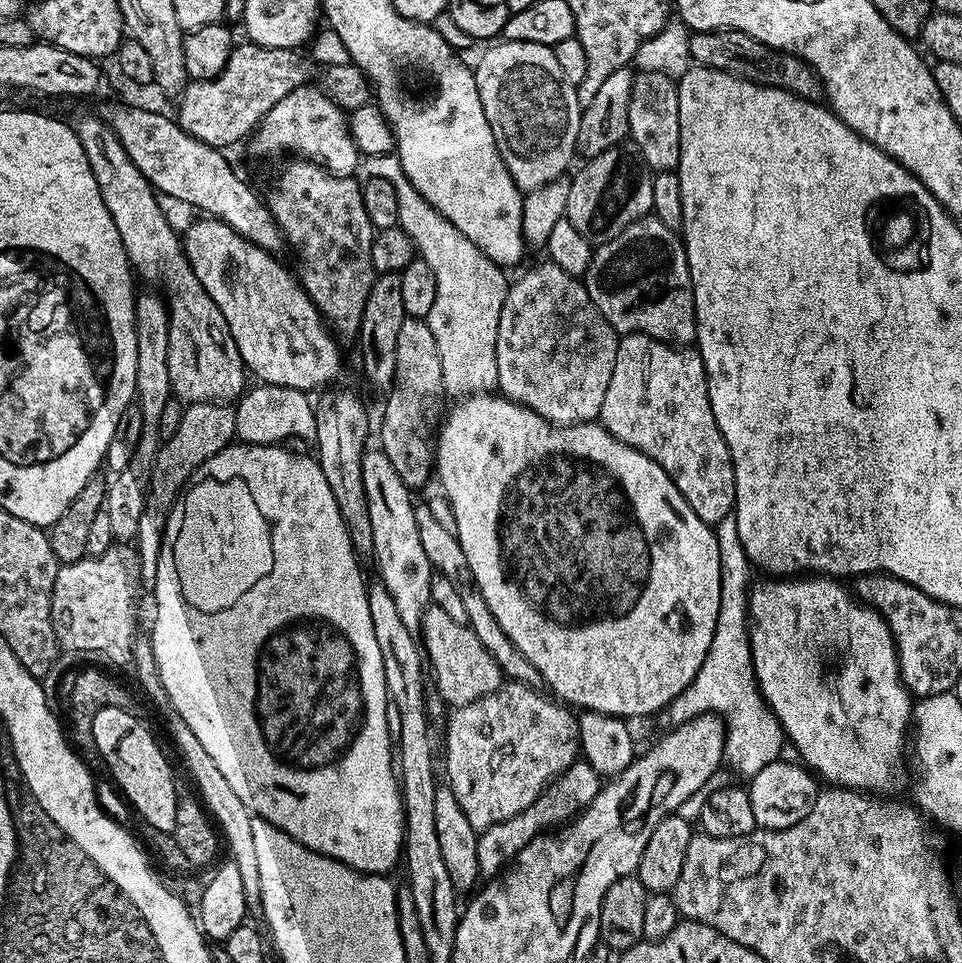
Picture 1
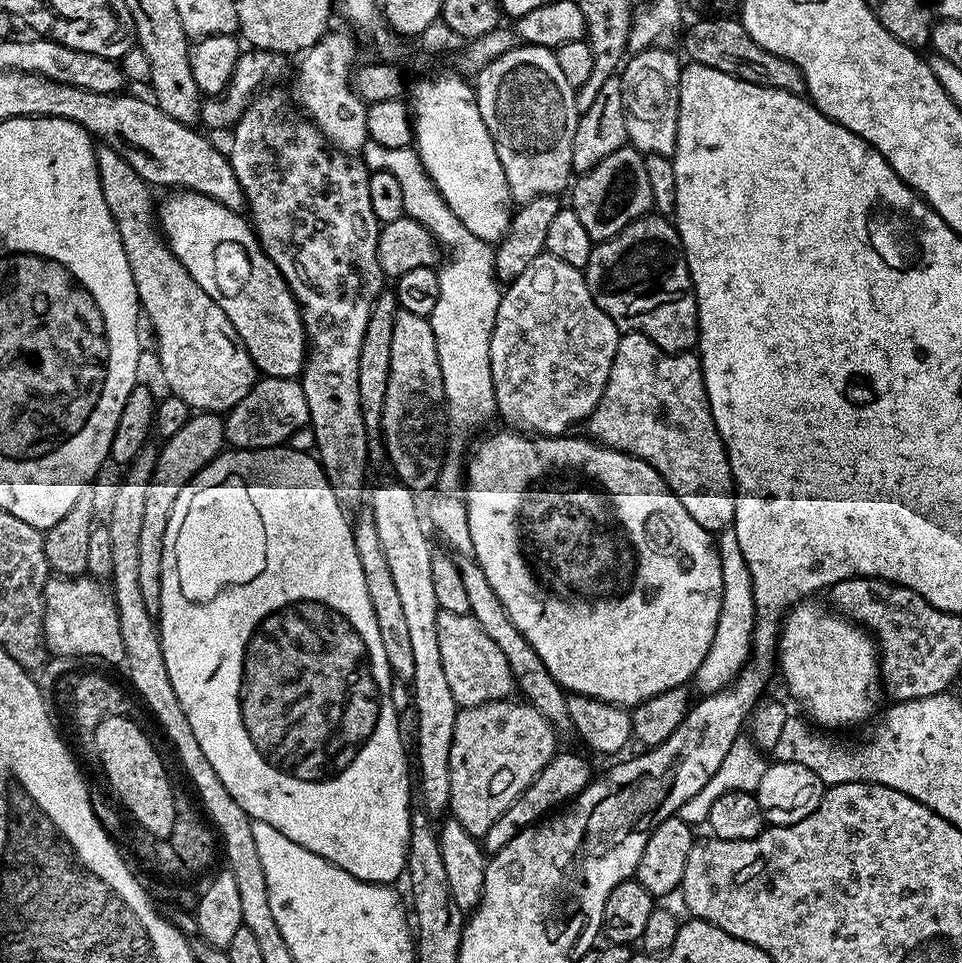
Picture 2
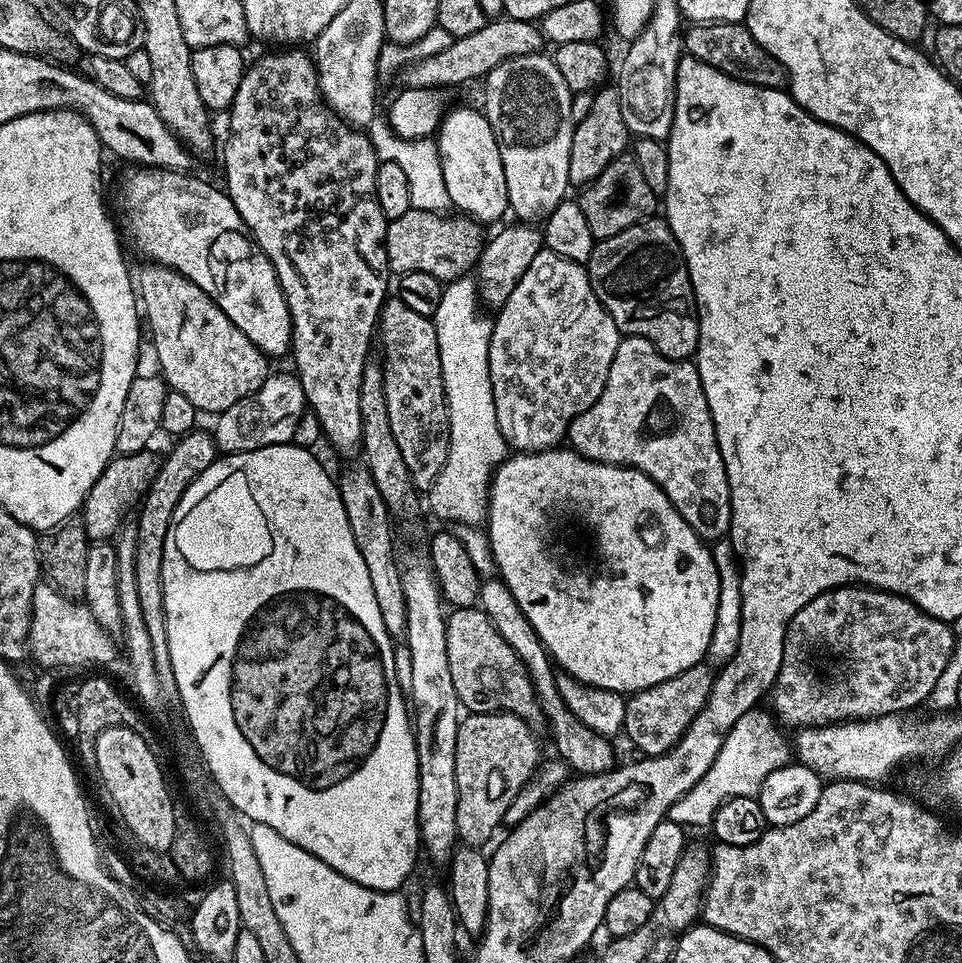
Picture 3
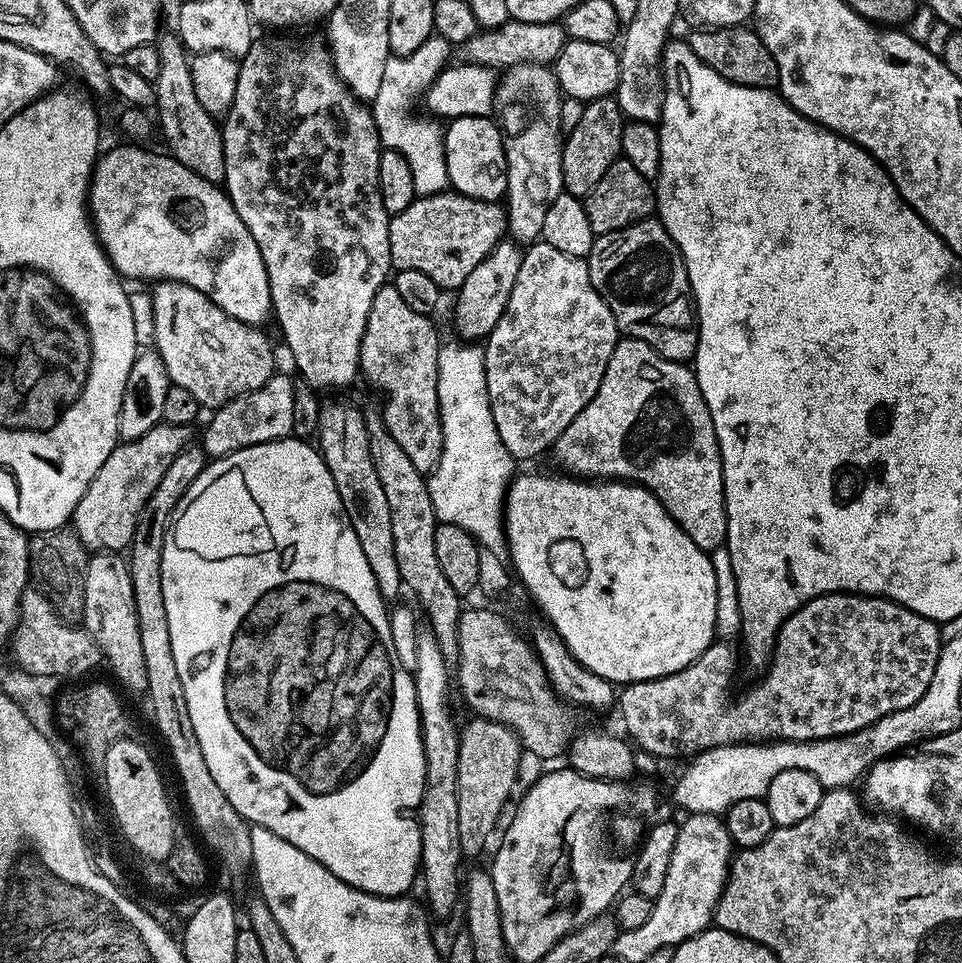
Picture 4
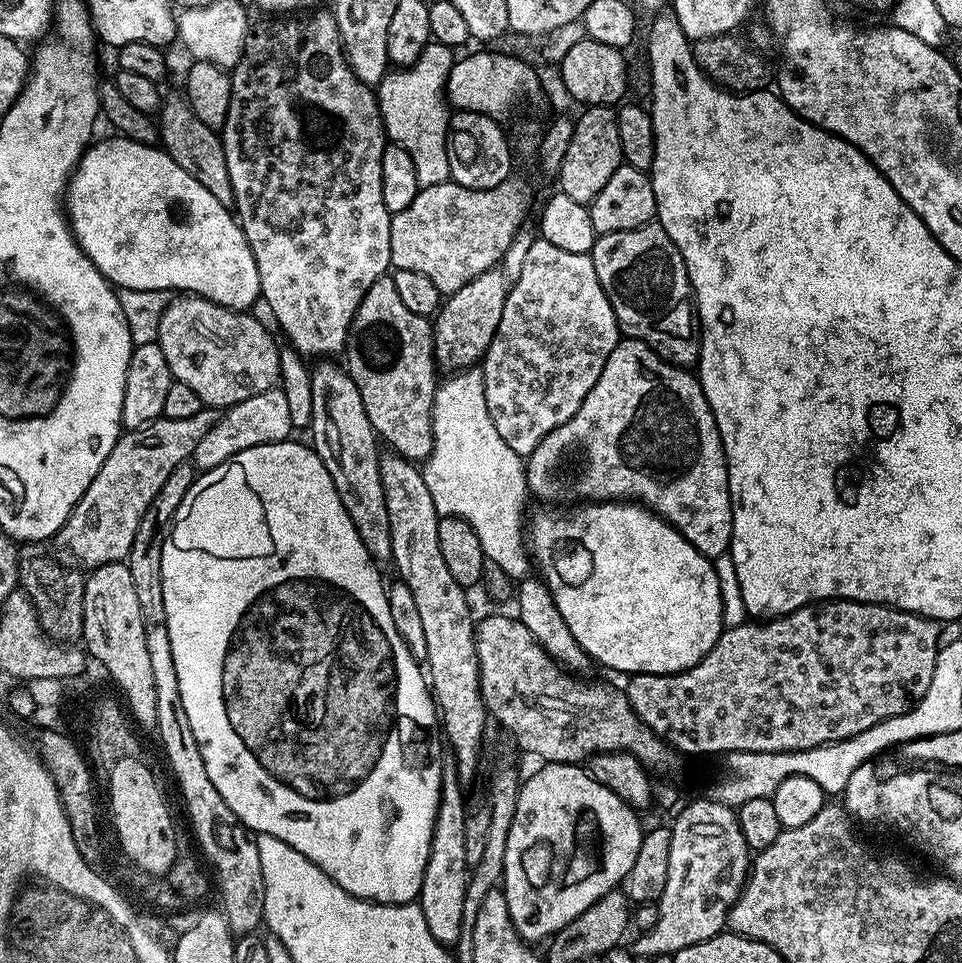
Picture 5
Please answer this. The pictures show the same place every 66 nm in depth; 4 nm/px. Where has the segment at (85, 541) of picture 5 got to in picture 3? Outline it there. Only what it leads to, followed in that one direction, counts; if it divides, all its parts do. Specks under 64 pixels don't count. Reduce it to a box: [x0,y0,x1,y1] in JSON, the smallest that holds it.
[82,451,158,542]

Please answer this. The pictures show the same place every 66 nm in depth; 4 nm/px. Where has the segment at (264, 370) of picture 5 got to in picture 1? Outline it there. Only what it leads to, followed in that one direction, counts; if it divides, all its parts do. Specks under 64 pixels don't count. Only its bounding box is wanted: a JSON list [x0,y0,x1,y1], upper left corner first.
[74,115,246,402]

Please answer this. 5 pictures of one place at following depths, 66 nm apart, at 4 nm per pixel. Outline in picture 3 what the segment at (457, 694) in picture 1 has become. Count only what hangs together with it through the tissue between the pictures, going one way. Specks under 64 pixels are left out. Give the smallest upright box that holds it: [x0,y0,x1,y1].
[446,606,542,722]

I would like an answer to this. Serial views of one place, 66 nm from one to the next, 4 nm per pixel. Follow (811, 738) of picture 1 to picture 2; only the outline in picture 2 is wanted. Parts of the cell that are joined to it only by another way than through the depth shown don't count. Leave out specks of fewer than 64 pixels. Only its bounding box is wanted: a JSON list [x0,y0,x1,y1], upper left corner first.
[778,598,882,730]

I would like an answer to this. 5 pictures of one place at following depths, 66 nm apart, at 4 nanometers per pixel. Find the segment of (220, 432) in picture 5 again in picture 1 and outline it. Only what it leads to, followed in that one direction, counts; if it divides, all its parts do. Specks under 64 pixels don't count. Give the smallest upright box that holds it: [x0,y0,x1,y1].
[235,382,316,445]

